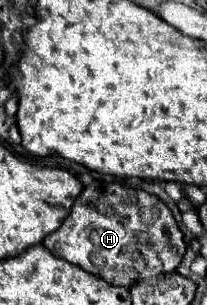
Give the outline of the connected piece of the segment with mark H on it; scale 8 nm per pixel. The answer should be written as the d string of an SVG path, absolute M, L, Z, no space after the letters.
M100 180L80 192L68 218L42 244L54 256L124 288L130 288L140 278L148 280L174 272L186 252L184 236L162 200L144 190Z

